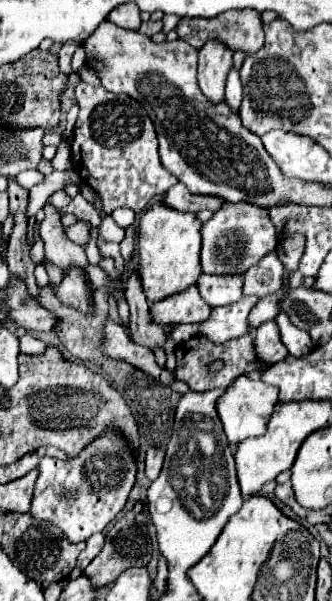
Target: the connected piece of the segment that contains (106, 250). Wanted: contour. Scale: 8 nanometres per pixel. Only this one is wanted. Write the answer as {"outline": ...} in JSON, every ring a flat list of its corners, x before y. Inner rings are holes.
{"outline":[[100,241,98,243,98,249,100,249,100,255,102,257,112,257,114,259,114,264,119,275,119,281,122,283,122,265,124,265,124,260,121,257,120,247,118,243,106,243]]}

